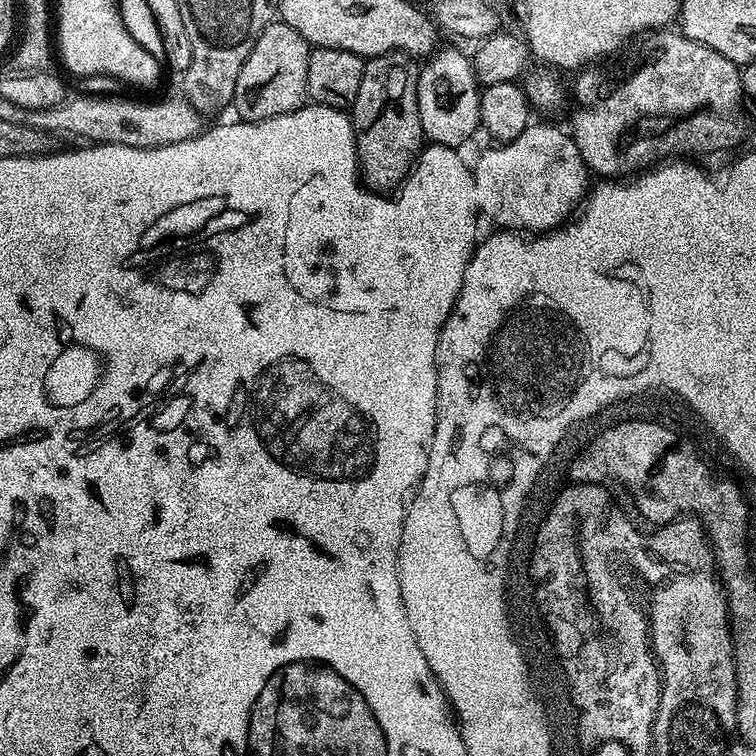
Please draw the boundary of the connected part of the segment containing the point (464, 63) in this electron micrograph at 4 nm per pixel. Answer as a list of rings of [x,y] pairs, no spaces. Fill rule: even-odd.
[[[452,48],[433,55],[421,67],[416,93],[418,94],[418,114],[425,141],[459,149],[460,144],[466,143],[475,134],[476,128],[478,132],[481,127],[481,89],[476,83],[472,61],[467,55],[463,56]]]

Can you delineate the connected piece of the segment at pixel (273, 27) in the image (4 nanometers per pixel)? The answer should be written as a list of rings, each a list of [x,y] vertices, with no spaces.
[[[273,22],[258,38],[254,50],[250,50],[250,58],[242,66],[242,74],[238,74],[238,82],[234,86],[234,98],[231,107],[241,121],[253,124],[266,118],[278,118],[282,114],[290,114],[304,107],[308,100],[308,54],[310,46],[290,25]]]

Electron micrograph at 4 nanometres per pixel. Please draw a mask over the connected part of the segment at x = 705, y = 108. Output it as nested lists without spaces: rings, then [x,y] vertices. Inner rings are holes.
[[[660,30],[655,33],[656,41],[652,44],[652,49],[648,52],[648,61],[637,70],[633,76],[628,76],[625,80],[612,80],[609,84],[603,84],[600,80],[595,80],[592,76],[584,76],[576,84],[576,100],[580,103],[580,109],[576,112],[576,117],[572,120],[570,135],[584,159],[584,165],[593,173],[596,172],[600,178],[624,178],[627,172],[643,173],[661,162],[671,161],[673,158],[696,158],[692,156],[712,156],[715,152],[728,152],[731,148],[736,148],[740,144],[740,139],[744,136],[744,131],[748,128],[748,120],[744,117],[744,100],[746,93],[740,81],[741,69],[730,58],[718,54],[718,50],[710,50],[702,42],[692,40],[690,37],[681,34],[679,31]]]

